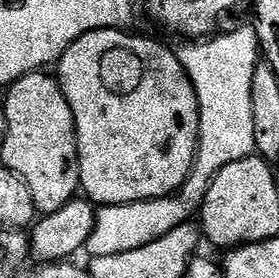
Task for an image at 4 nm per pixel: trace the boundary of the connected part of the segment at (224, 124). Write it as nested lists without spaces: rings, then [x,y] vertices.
[[[249,26],[249,28],[237,28],[234,32],[222,31],[220,34],[214,35],[212,38],[202,39],[200,42],[185,42],[182,48],[176,49],[179,62],[183,66],[183,70],[189,75],[191,86],[197,95],[197,105],[199,105],[199,130],[197,131],[197,156],[193,159],[193,168],[189,172],[188,178],[183,182],[183,186],[178,192],[173,192],[170,196],[163,198],[155,198],[154,200],[140,200],[139,202],[131,202],[130,204],[107,204],[97,208],[97,217],[93,223],[91,230],[91,238],[87,238],[84,246],[84,251],[92,258],[108,258],[112,255],[125,254],[127,251],[137,250],[140,247],[148,246],[153,242],[157,242],[159,238],[163,238],[165,234],[169,234],[176,227],[183,226],[190,223],[200,213],[203,202],[207,198],[207,190],[211,186],[211,182],[215,178],[215,174],[219,174],[219,170],[223,170],[223,166],[231,166],[231,162],[239,162],[243,158],[254,155],[255,152],[255,129],[252,128],[251,115],[251,78],[255,76],[255,70],[259,63],[259,45],[257,42],[256,27]]]

